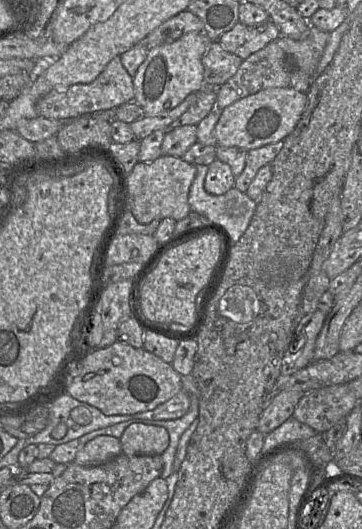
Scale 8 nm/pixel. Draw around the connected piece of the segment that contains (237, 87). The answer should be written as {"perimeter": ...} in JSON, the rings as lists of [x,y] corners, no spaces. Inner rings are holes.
{"perimeter":[[[314,26],[310,27],[305,39],[294,40],[280,35],[261,50],[244,59],[236,72],[227,82],[217,88],[217,98],[210,113],[197,125],[197,141],[204,145],[217,145],[215,126],[223,110],[234,102],[267,88],[290,87],[288,60],[312,78],[328,42],[330,33]]]}

